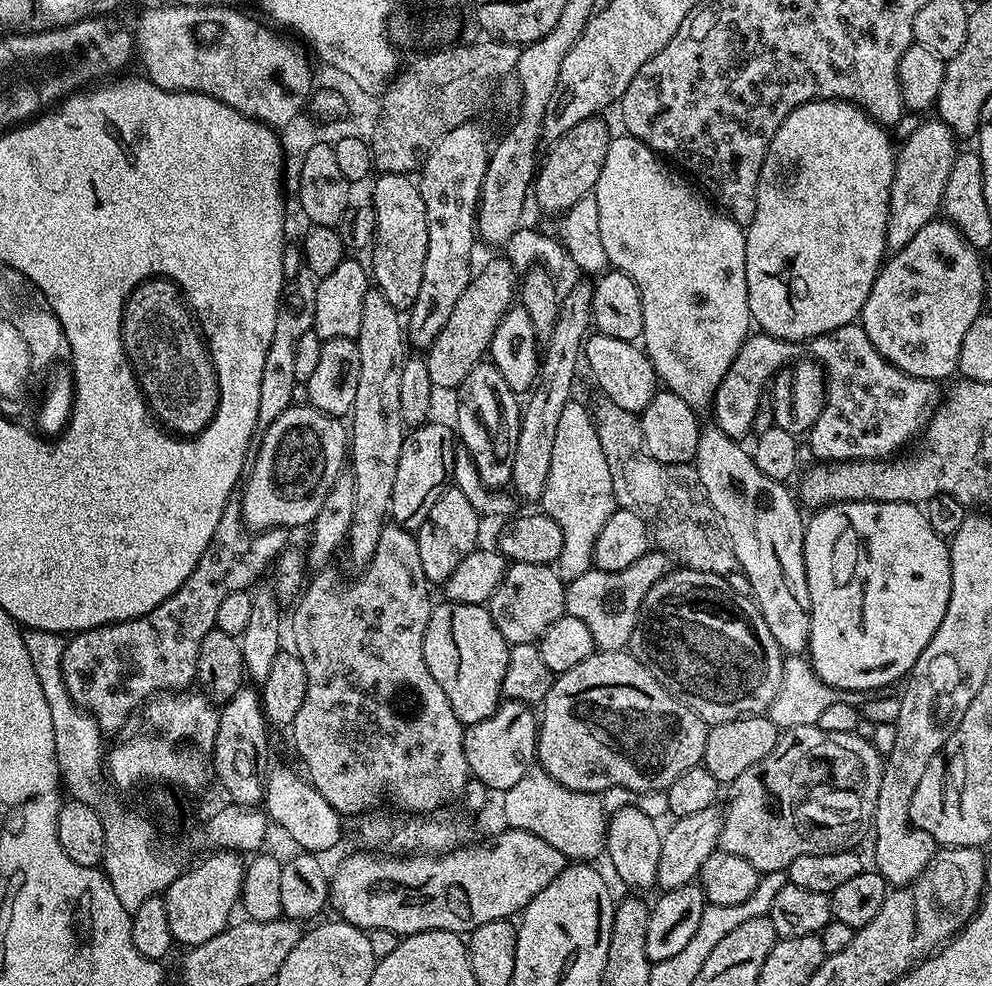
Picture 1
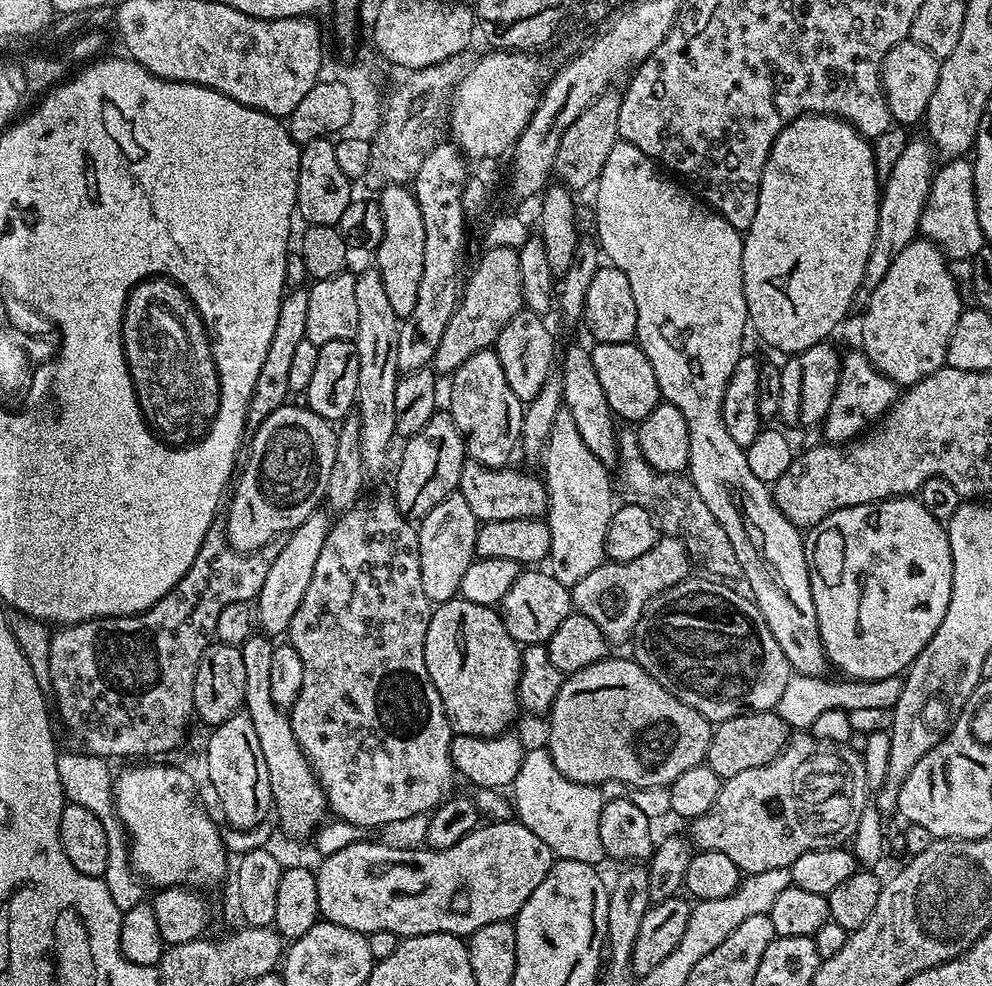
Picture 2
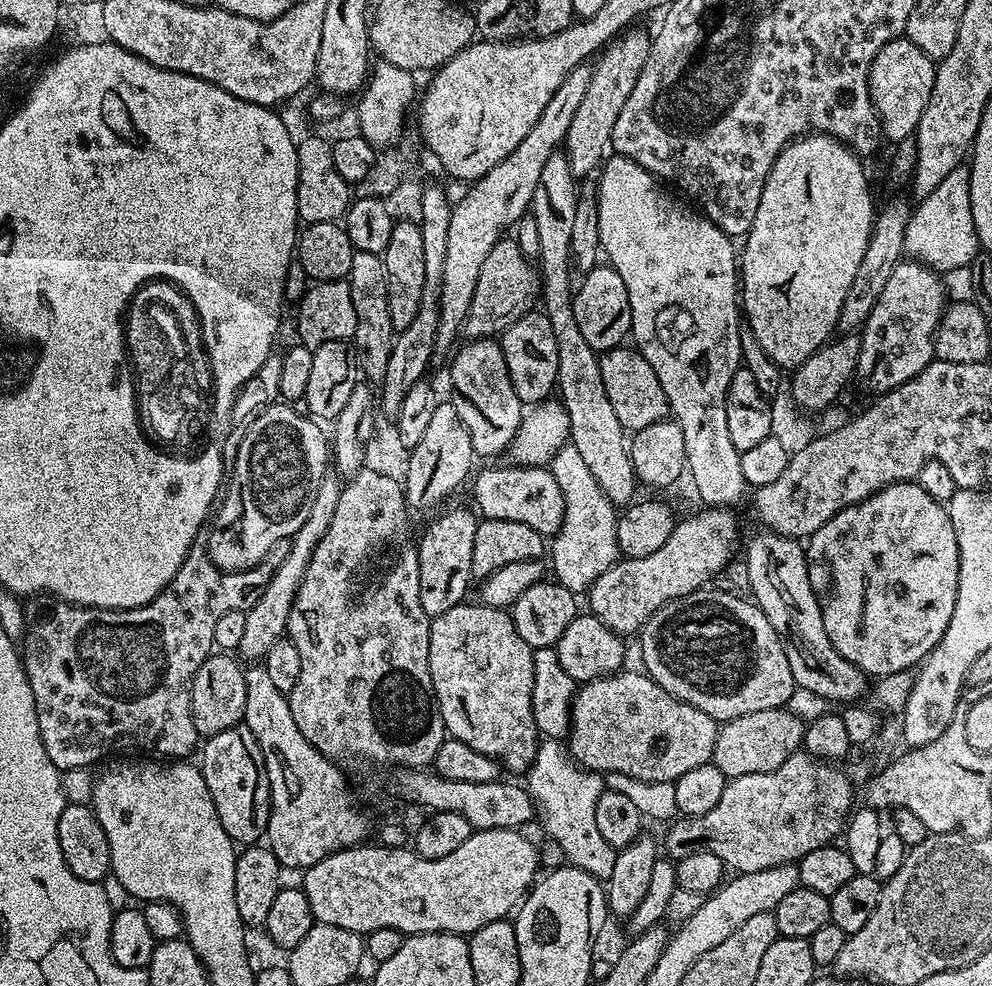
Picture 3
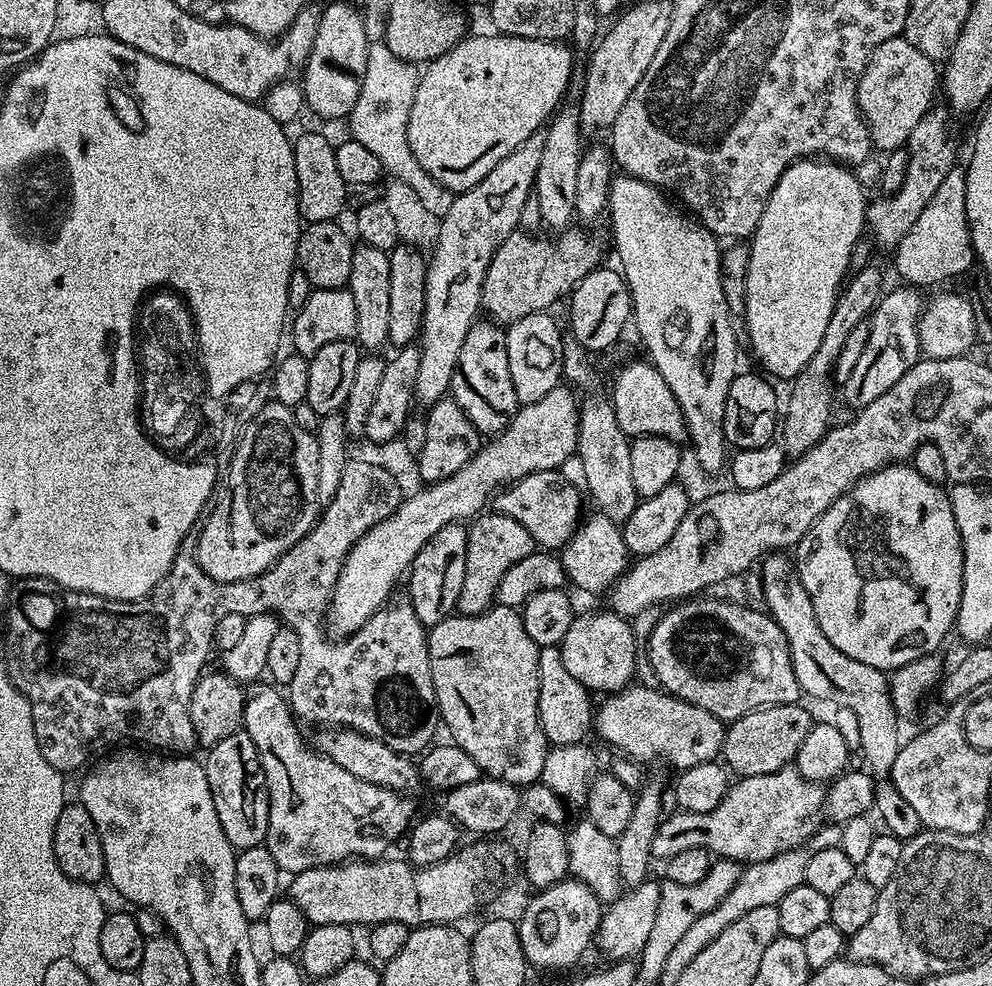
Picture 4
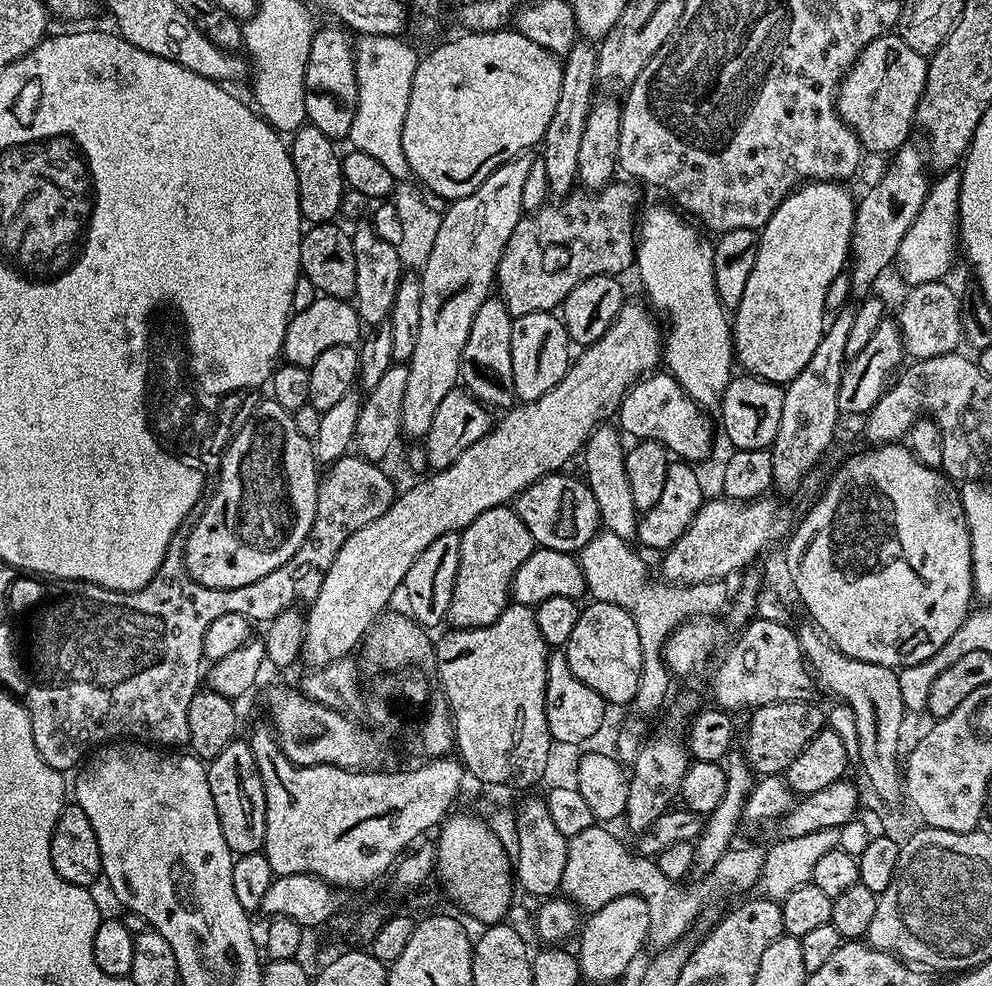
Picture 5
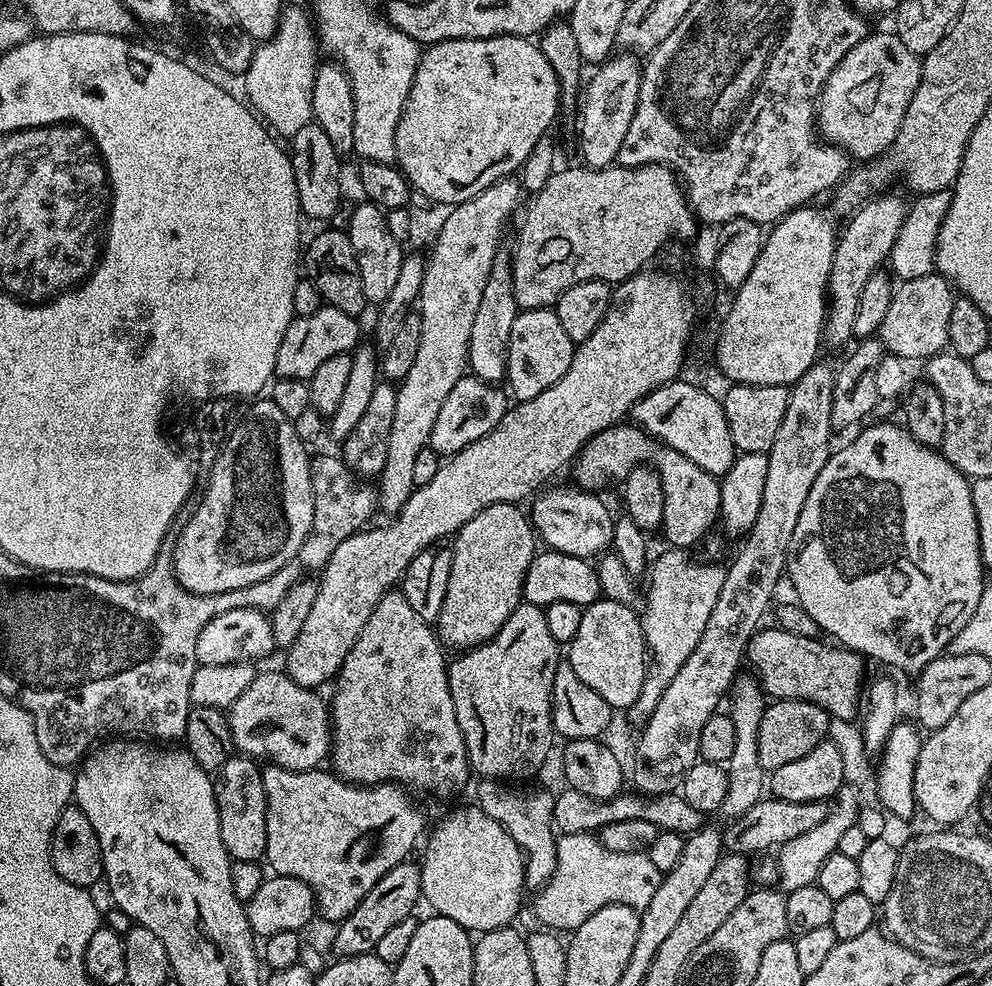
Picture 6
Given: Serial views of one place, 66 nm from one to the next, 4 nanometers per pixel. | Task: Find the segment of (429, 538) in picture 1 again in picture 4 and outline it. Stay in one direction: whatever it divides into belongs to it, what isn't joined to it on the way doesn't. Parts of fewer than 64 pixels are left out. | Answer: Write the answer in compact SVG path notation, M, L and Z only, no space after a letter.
M463 523L442 526L414 558L406 573L408 589L406 595L412 601L414 614L424 623L425 628L433 628L438 622L456 612L458 594L462 594L462 582L466 579L466 542L468 528Z

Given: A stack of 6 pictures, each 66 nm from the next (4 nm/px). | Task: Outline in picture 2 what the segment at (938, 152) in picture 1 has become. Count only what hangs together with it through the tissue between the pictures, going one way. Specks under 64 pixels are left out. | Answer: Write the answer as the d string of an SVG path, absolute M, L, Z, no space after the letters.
M927 139L912 140L900 153L896 156L896 161L892 164L892 169L888 172L888 180L883 181L882 191L880 193L880 209L878 210L878 230L874 238L874 246L870 254L870 262L866 266L866 274L864 280L860 284L860 289L856 291L855 303L863 306L868 303L870 293L878 286L878 282L882 282L882 278L886 278L886 270L890 270L890 262L894 262L894 258L898 258L898 254L902 254L902 250L906 250L906 246L910 246L912 240L917 239L920 231L920 219L922 218L922 210L928 201L932 179L938 167L938 156L934 151L931 143Z

